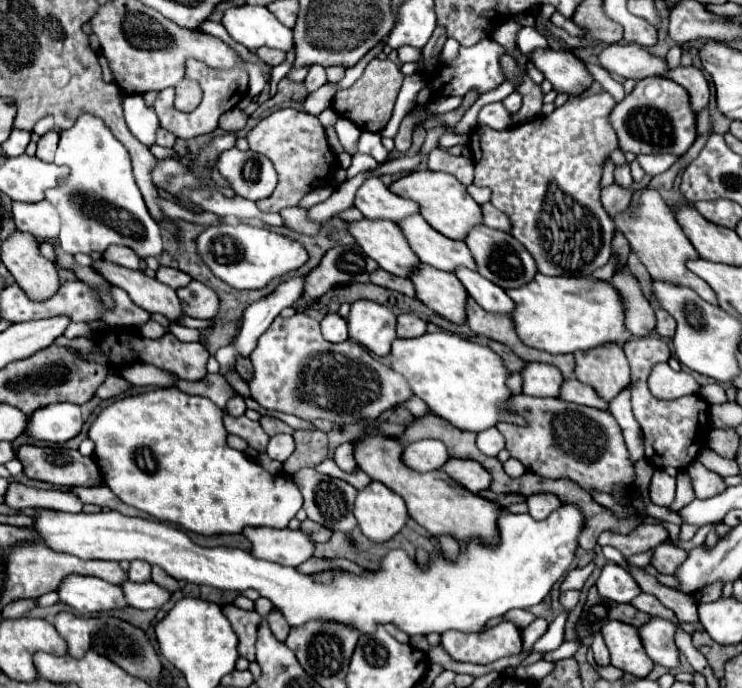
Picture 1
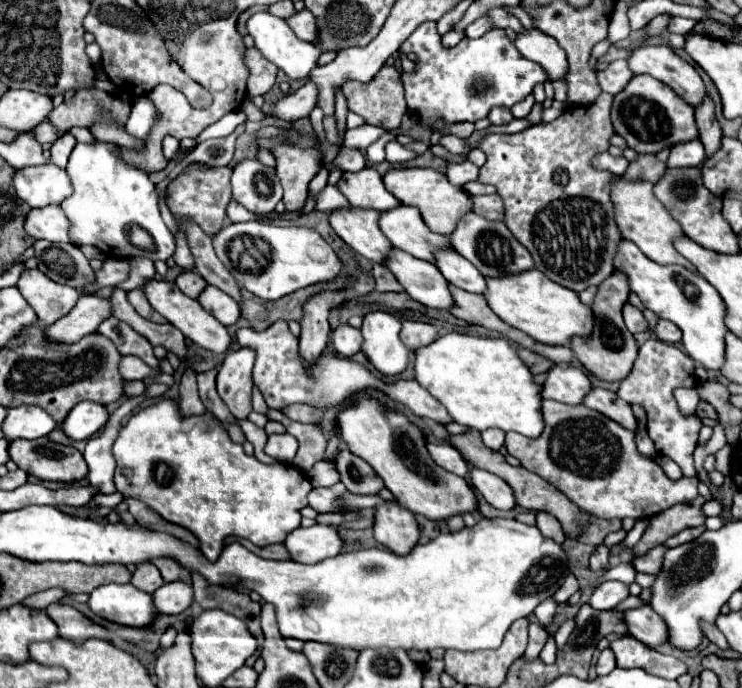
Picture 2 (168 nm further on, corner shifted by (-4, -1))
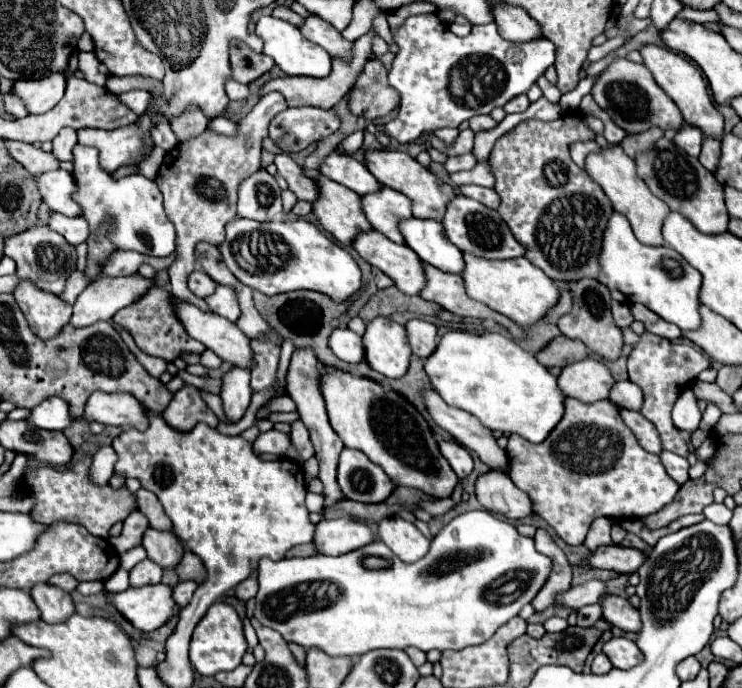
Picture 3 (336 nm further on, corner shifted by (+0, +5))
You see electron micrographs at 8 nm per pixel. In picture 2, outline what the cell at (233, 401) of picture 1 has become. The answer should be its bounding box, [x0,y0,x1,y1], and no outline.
[217,347,255,419]

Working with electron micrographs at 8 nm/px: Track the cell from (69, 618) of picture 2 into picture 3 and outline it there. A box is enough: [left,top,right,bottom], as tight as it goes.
[31,583,75,623]

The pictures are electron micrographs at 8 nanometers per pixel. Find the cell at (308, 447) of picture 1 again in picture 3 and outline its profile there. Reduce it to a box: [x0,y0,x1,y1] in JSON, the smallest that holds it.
[291,421,315,459]

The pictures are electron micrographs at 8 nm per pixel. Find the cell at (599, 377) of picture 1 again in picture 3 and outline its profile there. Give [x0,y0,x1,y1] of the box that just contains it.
[557,279,623,361]

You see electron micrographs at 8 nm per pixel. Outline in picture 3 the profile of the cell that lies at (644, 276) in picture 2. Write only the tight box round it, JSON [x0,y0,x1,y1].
[597,211,701,331]

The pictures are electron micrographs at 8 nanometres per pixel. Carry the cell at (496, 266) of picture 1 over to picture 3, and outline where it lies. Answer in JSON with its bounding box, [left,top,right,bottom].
[441,195,525,259]

